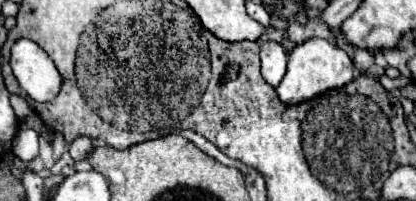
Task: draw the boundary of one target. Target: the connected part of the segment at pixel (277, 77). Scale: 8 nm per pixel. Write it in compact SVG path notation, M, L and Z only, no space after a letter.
M265 42L261 46L261 74L271 86L279 86L281 78L285 76L285 66L287 66L287 54L283 52L279 42Z

